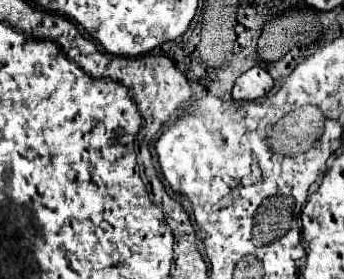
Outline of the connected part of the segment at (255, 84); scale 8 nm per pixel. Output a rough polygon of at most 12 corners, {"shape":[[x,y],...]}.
{"shape":[[262,67],[238,77],[236,101],[254,101],[272,89],[274,79]]}

